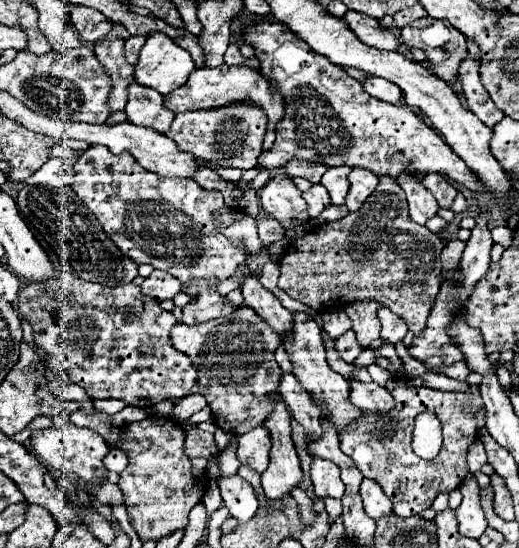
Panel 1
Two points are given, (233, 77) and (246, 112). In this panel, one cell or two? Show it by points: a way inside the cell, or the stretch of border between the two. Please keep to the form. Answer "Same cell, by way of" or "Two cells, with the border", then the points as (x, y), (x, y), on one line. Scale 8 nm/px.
Two cells, with the border (175, 114), (222, 107), (235, 101), (251, 100), (258, 106), (263, 106), (268, 117), (267, 129)

